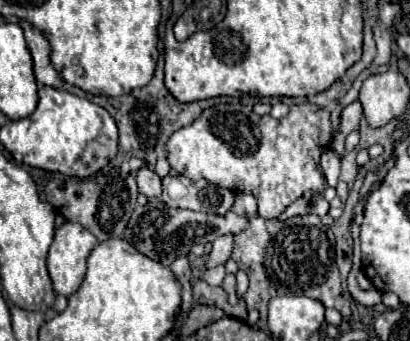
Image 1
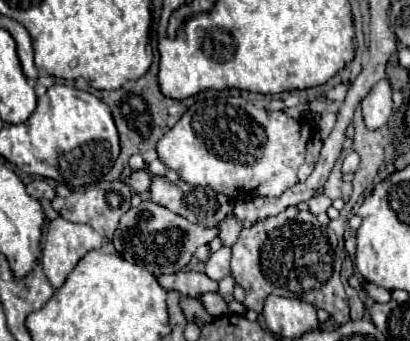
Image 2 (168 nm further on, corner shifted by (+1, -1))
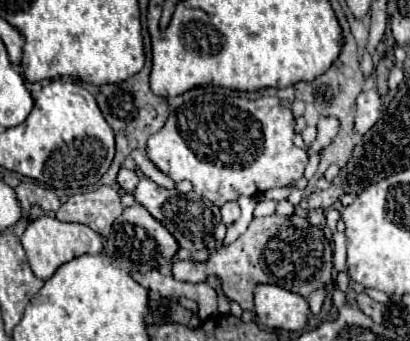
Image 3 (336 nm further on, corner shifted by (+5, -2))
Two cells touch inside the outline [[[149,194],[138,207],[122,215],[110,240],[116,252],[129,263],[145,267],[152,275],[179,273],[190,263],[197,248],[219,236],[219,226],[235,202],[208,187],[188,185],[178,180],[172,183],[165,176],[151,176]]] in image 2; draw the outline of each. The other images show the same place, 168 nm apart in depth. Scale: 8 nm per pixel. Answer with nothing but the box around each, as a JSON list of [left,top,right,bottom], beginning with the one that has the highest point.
[[147,176,235,228],[110,198,219,276]]

